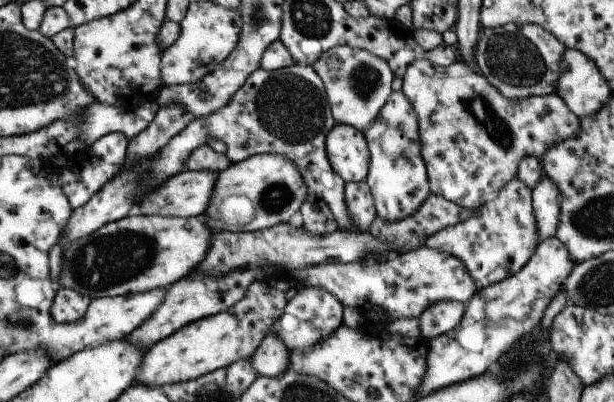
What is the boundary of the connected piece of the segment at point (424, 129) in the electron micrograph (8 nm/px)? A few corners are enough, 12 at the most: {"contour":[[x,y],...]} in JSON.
{"contour":[[465,62],[405,68],[430,191],[468,210],[574,136]]}

